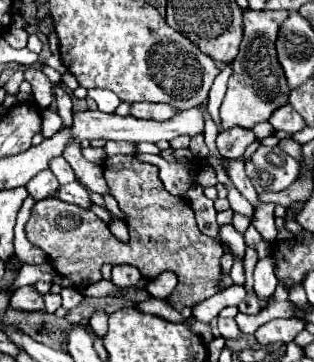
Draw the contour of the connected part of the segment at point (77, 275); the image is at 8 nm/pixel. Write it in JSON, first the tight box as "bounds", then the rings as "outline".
{"bounds":[25,156,223,310],"outline":[[[107,156],[103,172],[111,194],[127,214],[131,236],[127,244],[119,242],[109,232],[109,226],[93,212],[81,210],[79,206],[67,204],[59,198],[39,200],[31,208],[31,216],[25,224],[27,240],[49,256],[61,276],[67,276],[77,288],[81,288],[101,280],[103,264],[131,264],[139,268],[147,280],[169,270],[179,280],[175,290],[165,298],[175,310],[193,306],[223,290],[219,266],[223,248],[213,238],[199,232],[193,210],[185,198],[175,198],[163,188],[157,166],[141,162],[135,156]]]}

